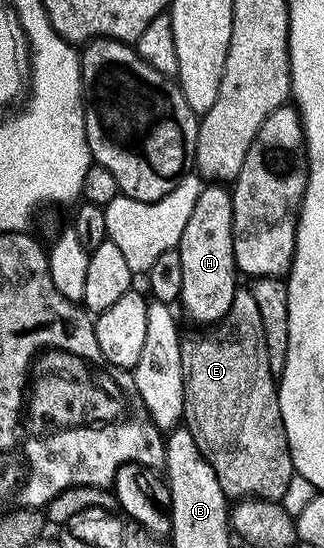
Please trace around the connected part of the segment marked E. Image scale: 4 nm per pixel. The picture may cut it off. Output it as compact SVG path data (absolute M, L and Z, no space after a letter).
M250 291L236 292L233 307L227 313L226 320L226 323L220 324L214 330L216 333L212 337L183 341L186 369L183 398L185 428L191 432L193 439L197 439L197 447L201 455L205 455L209 467L213 467L221 483L221 491L226 497L260 497L266 501L280 502L288 490L289 481L296 474L295 464L281 419L277 377L269 367L261 314L257 312L257 302Z

